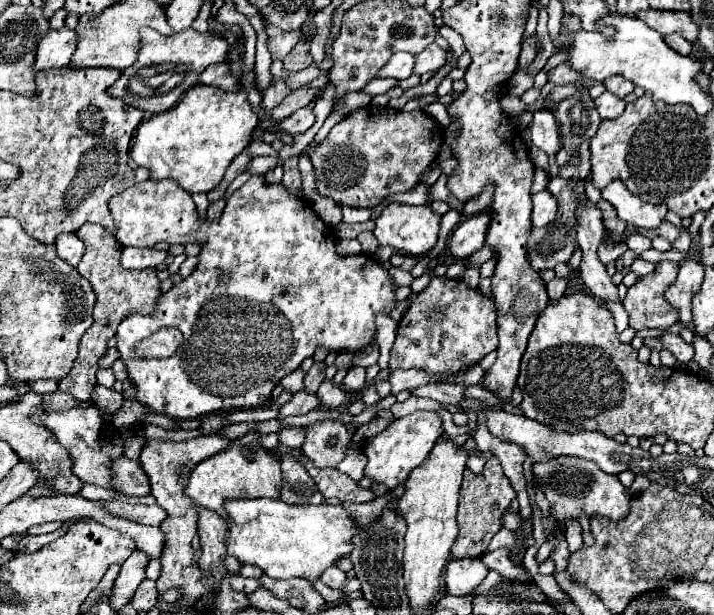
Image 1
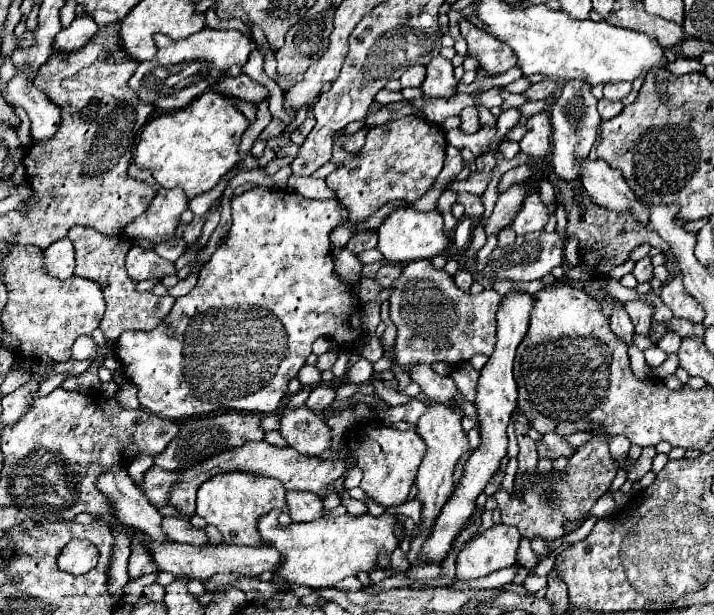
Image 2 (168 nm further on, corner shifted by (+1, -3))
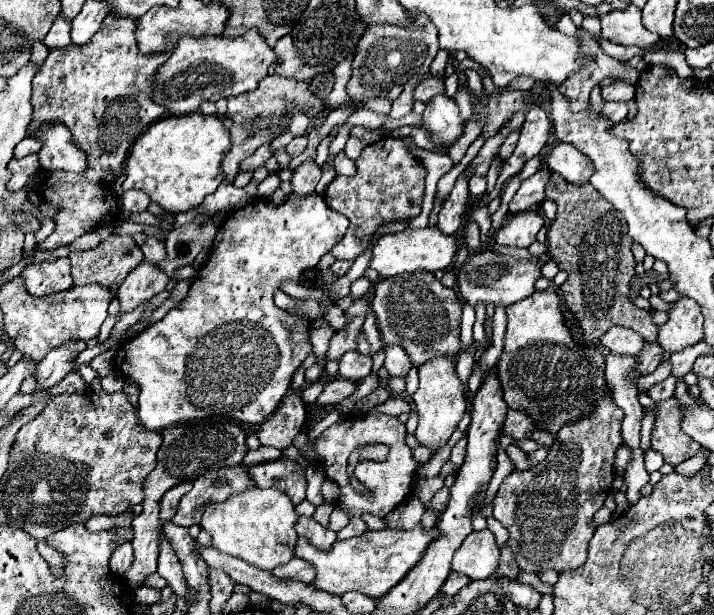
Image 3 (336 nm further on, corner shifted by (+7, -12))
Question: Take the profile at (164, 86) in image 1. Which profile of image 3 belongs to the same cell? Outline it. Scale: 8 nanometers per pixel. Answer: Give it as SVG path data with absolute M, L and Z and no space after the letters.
M249 30L239 38L225 36L205 36L205 38L179 38L165 64L161 64L153 76L151 100L171 114L189 114L199 110L203 100L219 100L221 96L243 94L255 90L259 80L267 76L267 68L275 60L273 48L259 36L259 32Z

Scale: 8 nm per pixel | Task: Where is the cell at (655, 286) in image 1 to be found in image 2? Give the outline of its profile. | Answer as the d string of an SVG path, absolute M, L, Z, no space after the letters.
M629 301L625 303L625 311L629 313L629 319L635 325L635 333L647 335L651 331L651 321L653 321L651 305L647 305L645 301Z

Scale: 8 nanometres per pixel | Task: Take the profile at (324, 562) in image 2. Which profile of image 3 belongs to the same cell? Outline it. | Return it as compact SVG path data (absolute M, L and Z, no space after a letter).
M415 526L411 530L367 530L361 536L337 540L329 552L323 552L309 544L307 538L299 536L293 546L293 554L315 568L315 580L311 582L313 588L337 596L341 596L347 590L355 590L365 596L379 598L387 594L405 576L405 572L409 572L417 564L423 550L433 538L437 538L435 526L429 530L423 530L421 526Z

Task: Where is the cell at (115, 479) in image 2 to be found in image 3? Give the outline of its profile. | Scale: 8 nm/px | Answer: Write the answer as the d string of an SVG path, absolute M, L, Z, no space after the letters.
M159 532L161 540L159 540L159 566L157 566L157 572L159 576L163 576L167 580L167 584L173 588L175 594L183 596L187 594L187 584L185 584L185 578L183 578L183 570L181 570L181 564L175 556L175 550L171 548L171 542L167 540L167 536L163 532Z

